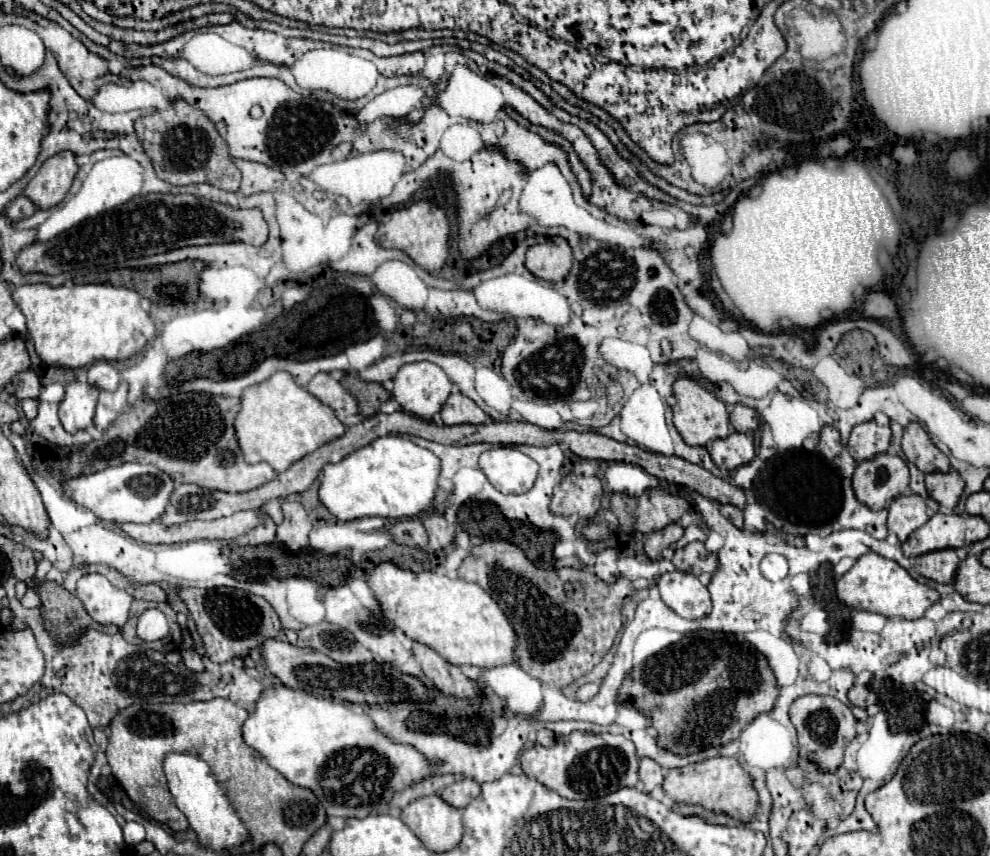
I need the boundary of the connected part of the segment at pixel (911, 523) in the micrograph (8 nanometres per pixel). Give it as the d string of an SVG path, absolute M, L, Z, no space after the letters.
M916 493L900 495L888 507L888 531L894 533L900 541L906 541L908 535L926 521L926 501Z

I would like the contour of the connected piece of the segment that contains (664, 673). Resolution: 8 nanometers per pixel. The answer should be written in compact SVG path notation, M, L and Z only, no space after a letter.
M704 629L684 635L682 641L670 645L666 651L650 659L650 669L648 663L634 667L632 673L624 679L620 691L622 695L618 701L634 705L640 711L648 713L652 727L658 731L660 745L678 755L690 755L696 753L698 749L730 743L756 715L770 711L778 697L776 677L766 657L760 651L756 651L756 647L740 641L732 643L728 633L704 631Z

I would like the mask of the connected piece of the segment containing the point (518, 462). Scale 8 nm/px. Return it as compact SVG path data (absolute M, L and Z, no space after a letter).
M494 447L480 455L480 469L502 493L528 491L538 475L538 463L516 447Z

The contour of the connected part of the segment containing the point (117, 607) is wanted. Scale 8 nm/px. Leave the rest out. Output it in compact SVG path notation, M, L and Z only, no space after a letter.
M100 573L84 575L78 581L76 595L94 621L118 627L122 627L128 621L128 609L134 601L134 597L126 589L112 585Z

